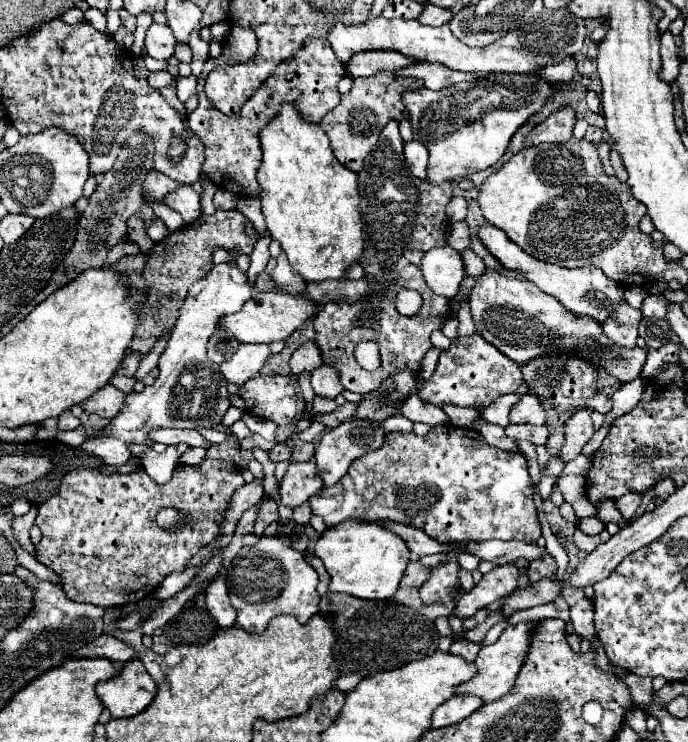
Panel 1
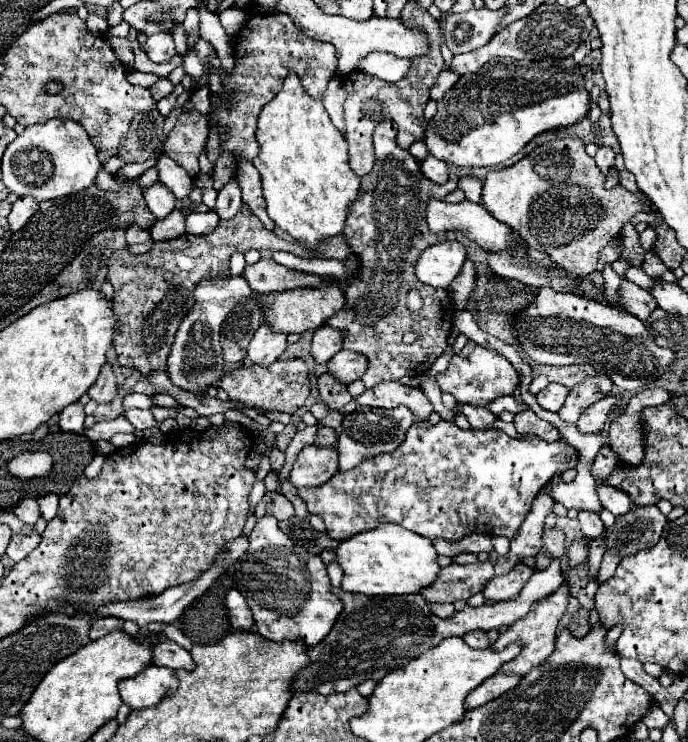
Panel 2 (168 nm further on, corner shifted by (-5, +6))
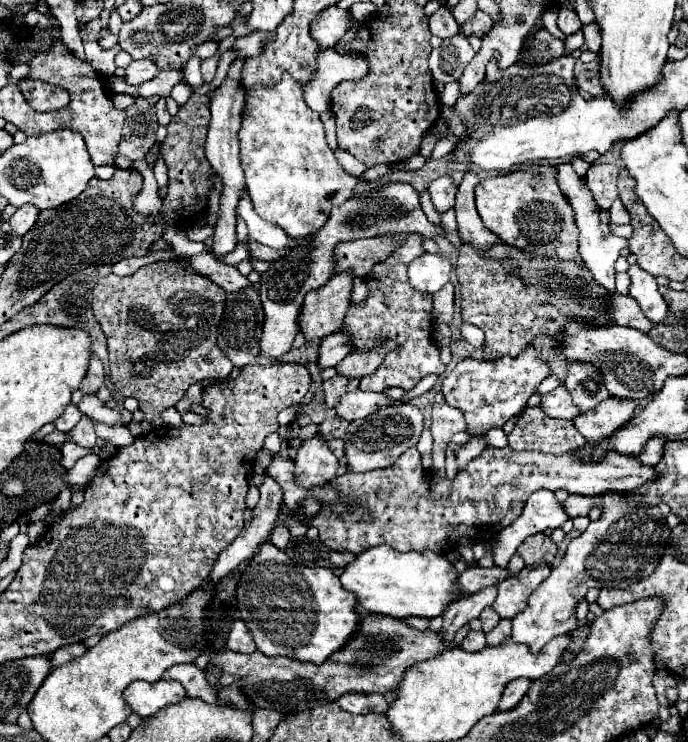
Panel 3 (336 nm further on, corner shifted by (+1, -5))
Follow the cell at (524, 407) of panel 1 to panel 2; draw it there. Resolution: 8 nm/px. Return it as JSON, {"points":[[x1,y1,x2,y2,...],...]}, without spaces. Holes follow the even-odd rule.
{"points":[[548,384,544,390,540,390,536,394,536,400,538,404,544,408,544,410,550,410,550,412,558,412,562,408,562,402,568,394,568,388,562,386,562,384]]}

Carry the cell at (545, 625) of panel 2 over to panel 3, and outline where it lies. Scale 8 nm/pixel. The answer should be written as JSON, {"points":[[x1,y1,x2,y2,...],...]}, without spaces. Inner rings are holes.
{"points":[[606,495,602,497,602,515,598,521,592,521,588,525,588,529,570,541,564,559,558,567,552,569,550,577,532,593,528,607,522,611,522,615,516,615,512,619,512,639,520,641,520,643,528,643,532,647,532,651,542,651,542,647,552,641,558,635,570,633,578,627,576,623,576,605,586,597,586,591,596,587,596,589,604,589,604,587,616,587,622,589,630,583,642,581,648,575,654,573,658,561,664,555,664,547,668,545,670,539,670,527,666,525,666,519,662,517,660,511,656,511,654,519,652,519,652,511,632,511,634,507,630,503,626,503,626,499,622,495]]}

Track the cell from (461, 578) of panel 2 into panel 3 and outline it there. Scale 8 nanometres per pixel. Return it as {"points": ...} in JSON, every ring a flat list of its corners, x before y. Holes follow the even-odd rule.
{"points":[[470,567,464,573,460,573,460,585,468,591,468,593,476,593,484,587,490,585,498,585,500,581,504,581,506,577,510,577,508,569,502,567,490,567,490,569,482,569,482,567]]}

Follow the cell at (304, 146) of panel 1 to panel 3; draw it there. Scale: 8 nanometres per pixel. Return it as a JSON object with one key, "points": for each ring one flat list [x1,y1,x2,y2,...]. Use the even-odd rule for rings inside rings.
{"points":[[282,75,282,81,274,87,254,85,246,91,246,107,240,127,240,159,246,177,246,191,252,197,254,211,266,221,282,227,288,237,302,239,320,229,330,215,330,209,344,203,354,195,356,177,348,175,336,161,334,153,326,145,324,127,316,111,312,111,302,95,302,85,290,75]]}

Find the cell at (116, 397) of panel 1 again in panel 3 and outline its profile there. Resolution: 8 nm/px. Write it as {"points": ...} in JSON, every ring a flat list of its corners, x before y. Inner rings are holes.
{"points":[[92,353,90,365,80,383,80,389,82,389,82,393,96,393,102,385,104,385,104,367,102,367,102,361]]}

